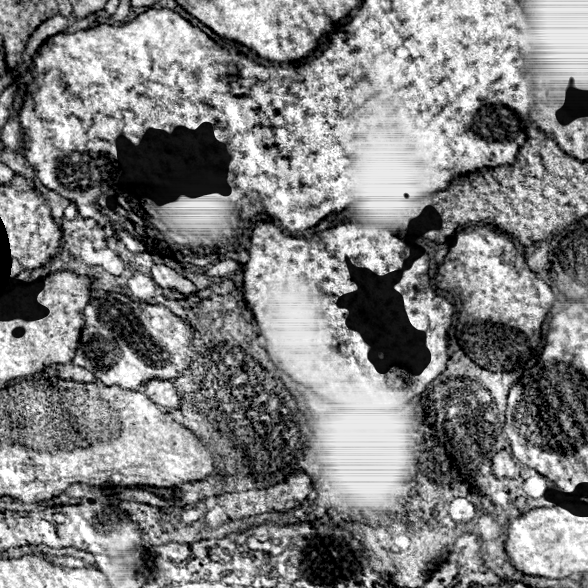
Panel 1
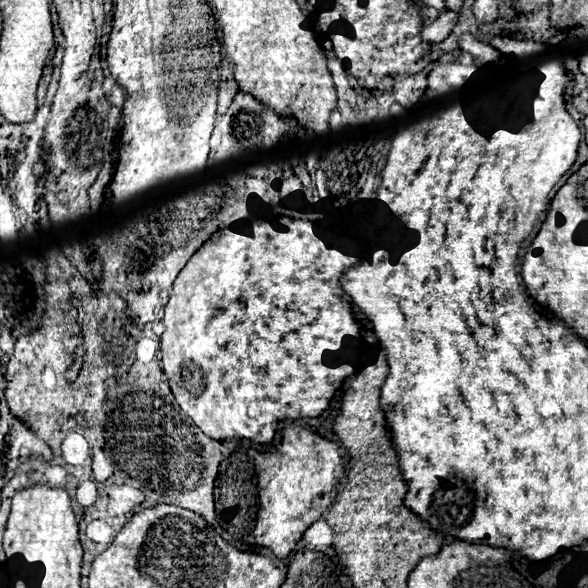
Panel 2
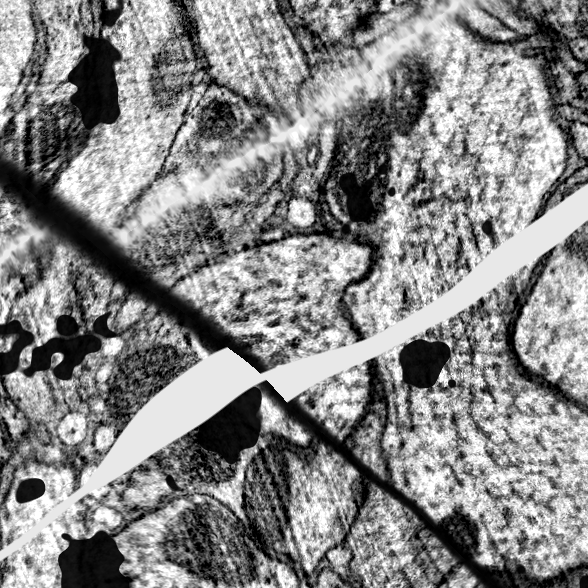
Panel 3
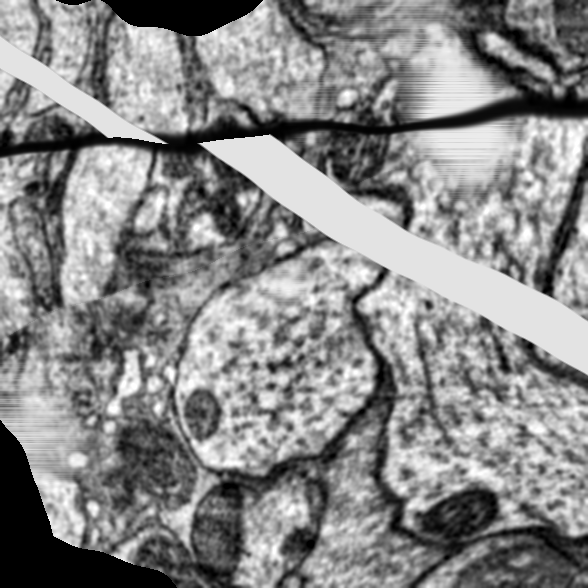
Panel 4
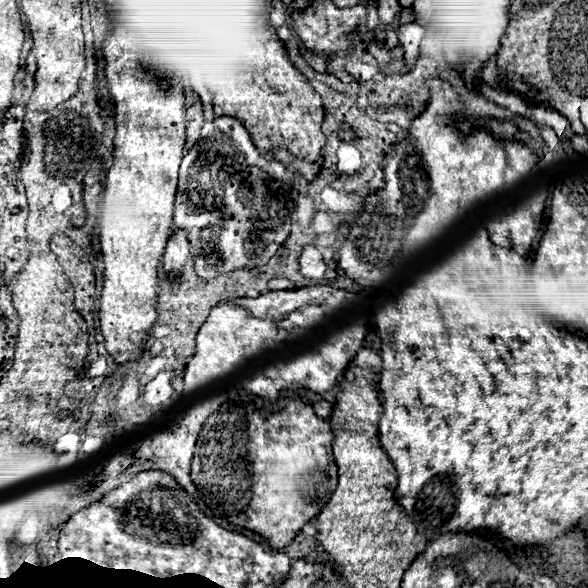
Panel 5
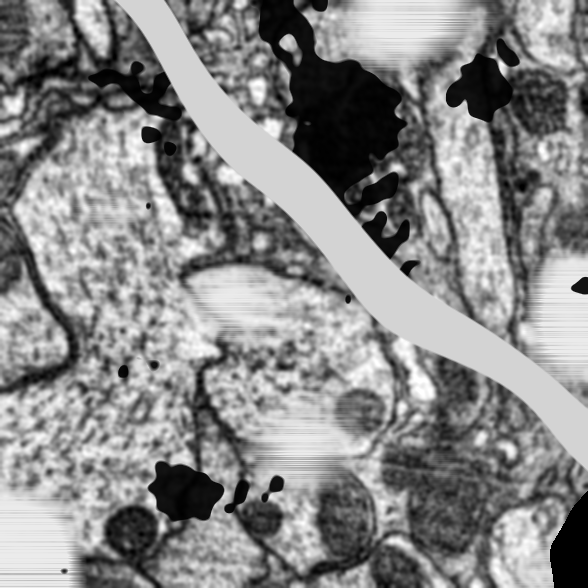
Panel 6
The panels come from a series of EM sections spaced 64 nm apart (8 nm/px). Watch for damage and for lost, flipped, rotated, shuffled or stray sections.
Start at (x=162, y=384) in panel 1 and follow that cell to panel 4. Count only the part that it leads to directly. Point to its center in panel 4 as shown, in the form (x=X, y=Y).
(x=148, y=217)

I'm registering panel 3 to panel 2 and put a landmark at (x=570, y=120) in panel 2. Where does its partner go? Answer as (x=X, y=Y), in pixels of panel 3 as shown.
(x=564, y=127)

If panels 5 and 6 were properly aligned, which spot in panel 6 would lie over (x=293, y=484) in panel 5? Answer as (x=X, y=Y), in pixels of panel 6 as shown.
(x=279, y=517)

